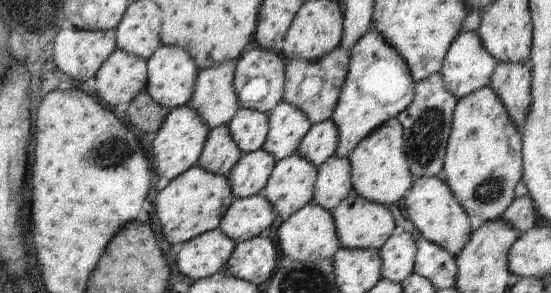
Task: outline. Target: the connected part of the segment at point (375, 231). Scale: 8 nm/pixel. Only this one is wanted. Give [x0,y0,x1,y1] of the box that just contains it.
[332,189,398,249]

